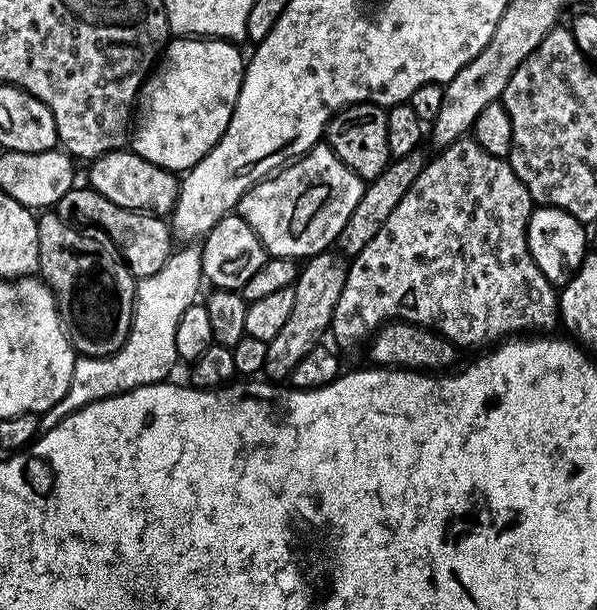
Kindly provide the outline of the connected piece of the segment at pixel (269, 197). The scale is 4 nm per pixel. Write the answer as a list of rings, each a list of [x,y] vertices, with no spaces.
[[[320,141],[300,159],[251,186],[239,198],[237,214],[257,233],[268,256],[303,261],[312,255],[320,255],[338,240],[341,229],[345,229],[345,221],[349,221],[349,213],[353,213],[357,201],[361,201],[364,186],[364,180],[342,163],[326,142]]]

